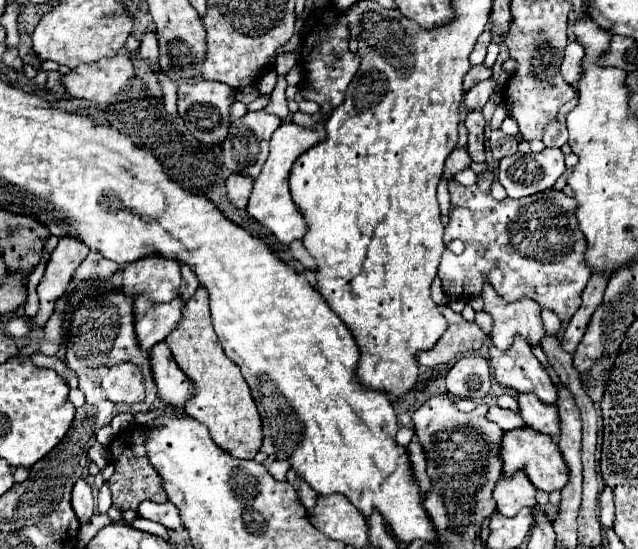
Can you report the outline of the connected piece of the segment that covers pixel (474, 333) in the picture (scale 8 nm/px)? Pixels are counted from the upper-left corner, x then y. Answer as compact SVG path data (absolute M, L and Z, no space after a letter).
M448 305L440 307L440 313L446 317L448 329L430 351L418 353L418 363L424 367L448 365L458 357L478 351L486 339L486 333L476 323L464 321L462 315L454 313Z

